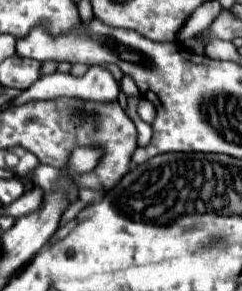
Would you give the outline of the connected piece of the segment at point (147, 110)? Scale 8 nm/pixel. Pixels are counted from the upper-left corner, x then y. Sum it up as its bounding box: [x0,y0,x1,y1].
[137,99,155,123]

